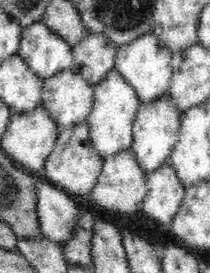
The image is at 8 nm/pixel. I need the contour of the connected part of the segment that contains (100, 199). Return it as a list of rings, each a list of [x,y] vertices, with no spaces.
[[[131,149],[121,150],[117,154],[103,159],[102,171],[97,184],[91,192],[91,199],[103,212],[121,212],[135,215],[142,208],[143,200],[148,192],[146,172],[139,166],[135,153]]]

